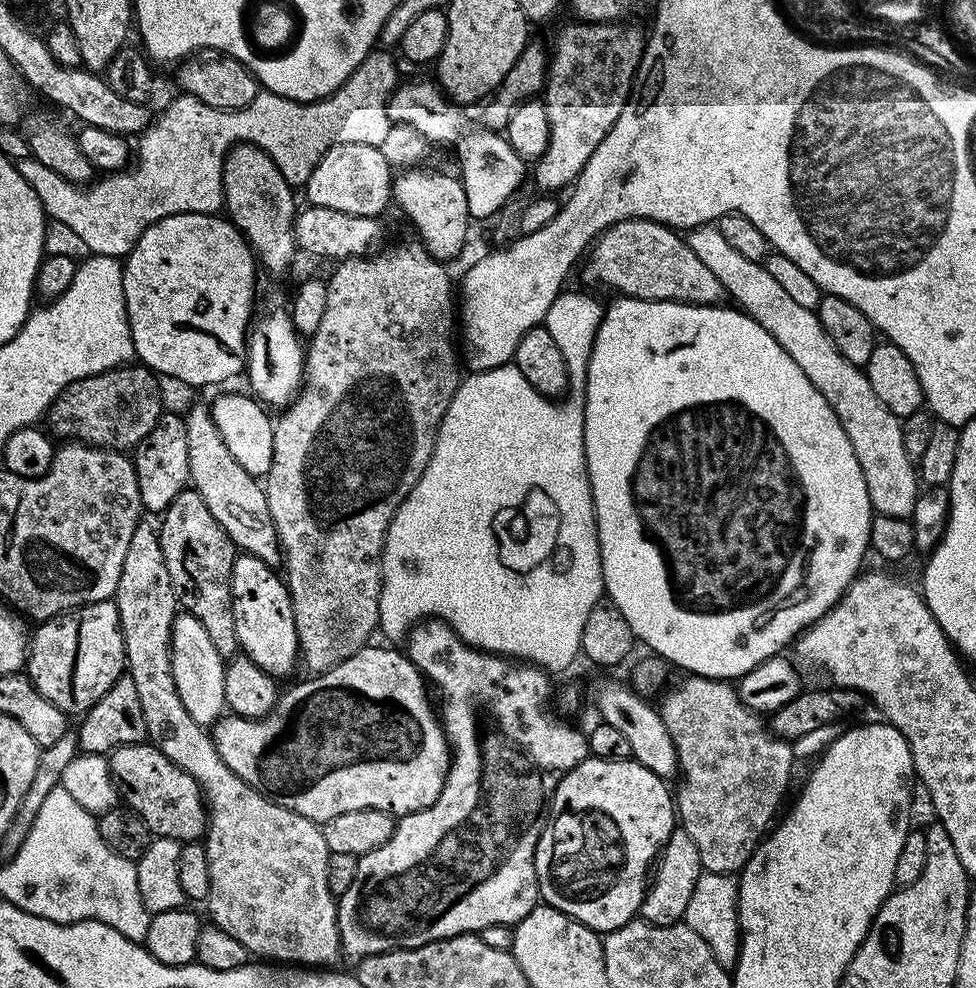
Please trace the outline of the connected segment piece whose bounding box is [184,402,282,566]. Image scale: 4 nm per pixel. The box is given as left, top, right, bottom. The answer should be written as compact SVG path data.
M193 403L184 421L186 446L190 449L188 479L191 487L202 494L202 502L206 502L218 526L226 530L241 553L262 558L262 562L273 566L279 565L282 560L280 539L270 518L264 484L257 477L246 474L246 470L242 470L241 464L234 459L234 454L226 450L226 442L222 442L222 434L218 434L218 426L214 426L214 418L207 403Z

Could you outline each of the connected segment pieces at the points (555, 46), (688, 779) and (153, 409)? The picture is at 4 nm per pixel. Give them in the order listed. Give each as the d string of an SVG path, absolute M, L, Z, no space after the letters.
M571 22L565 26L556 41L550 44L548 62L548 82L544 86L542 99L546 106L546 118L550 118L550 146L539 160L535 161L536 184L540 190L556 190L576 183L578 174L590 162L590 154L598 150L602 138L610 134L614 122L618 122L618 114L622 114L622 106L626 106L628 95L632 93L632 81L640 60L644 56L646 43L645 33L630 26L622 26L616 22L607 24L590 24L587 22Z
M691 674L685 675L683 678L685 680L681 684L674 685L668 693L665 691L659 697L659 699L661 698L660 704L658 703L658 711L662 722L666 722L666 730L670 732L670 738L673 739L678 776L679 780L681 779L680 785L674 788L674 803L678 824L679 827L686 830L686 834L690 834L690 838L694 838L694 846L698 846L698 858L702 858L702 869L704 872L717 872L718 874L732 876L743 872L744 867L746 867L750 862L750 858L756 852L757 846L769 831L770 825L777 819L776 811L779 810L780 803L784 800L784 791L787 790L788 779L792 776L792 764L794 765L792 745L789 741L772 735L769 725L765 721L764 724L760 721L763 720L761 713L749 710L740 701L740 695L736 693L736 689L731 683L722 680L709 680L706 676L694 676Z
M129 362L121 367L106 369L102 373L74 381L63 388L52 407L48 409L47 423L52 423L51 431L57 437L64 436L60 438L75 438L81 444L93 448L110 448L114 452L135 450L142 442L142 438L146 438L146 434L154 430L154 426L165 411L157 377L157 373L151 368L145 368L139 362Z

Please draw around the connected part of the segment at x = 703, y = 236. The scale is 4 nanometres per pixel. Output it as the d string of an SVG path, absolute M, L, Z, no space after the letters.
M715 226L691 229L686 239L690 250L694 250L699 260L718 277L718 282L722 282L725 293L733 296L737 300L733 301L773 336L778 346L798 362L798 370L810 378L814 390L826 398L842 430L846 430L850 446L854 446L854 458L858 458L858 466L862 466L862 478L866 478L866 490L873 509L879 514L911 517L918 499L918 468L906 454L906 446L902 446L901 417L882 406L882 398L874 394L867 371L861 365L849 362L838 346L830 342L830 334L826 334L819 315L813 309L793 302L786 290L770 278L763 263L738 254Z

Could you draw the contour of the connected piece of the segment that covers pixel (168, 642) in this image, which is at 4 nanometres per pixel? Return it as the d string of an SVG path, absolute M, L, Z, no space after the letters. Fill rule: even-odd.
M141 519L140 525L134 530L134 538L130 538L130 546L126 549L126 559L122 562L122 578L118 578L118 590L114 597L118 606L118 618L120 619L120 629L124 639L124 658L126 661L126 674L134 678L134 686L138 689L138 699L142 702L142 715L146 717L146 730L148 731L148 740L174 766L186 770L194 782L198 782L200 791L204 793L204 802L208 809L208 826L206 835L202 843L206 850L206 858L210 862L210 894L206 901L208 912L212 915L211 923L220 927L222 930L236 938L238 942L245 947L247 952L253 957L259 958L264 962L283 962L288 966L332 966L336 959L341 959L340 935L338 934L338 910L336 909L337 897L332 895L332 887L328 881L330 871L330 853L326 846L323 827L315 824L310 818L302 818L302 814L294 814L294 810L286 810L278 806L267 796L263 796L258 790L254 790L222 758L218 758L218 750L214 746L211 735L206 731L205 725L194 722L190 718L190 713L186 711L186 706L182 706L182 698L178 698L178 686L174 686L174 670L172 669L172 627L178 615L178 601L172 583L170 582L170 570L166 570L166 558L162 558L162 542L160 541L160 530L155 523L151 524L151 519Z

